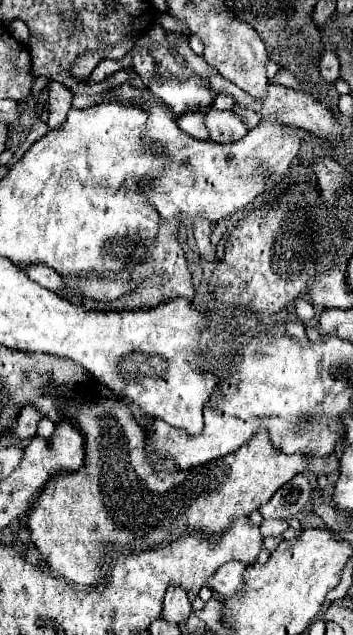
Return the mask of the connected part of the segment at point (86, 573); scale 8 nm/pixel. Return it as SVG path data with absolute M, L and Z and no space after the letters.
M115 398L81 402L67 408L63 412L63 418L77 426L77 430L85 436L85 466L77 472L61 472L49 478L29 510L27 524L33 544L39 548L51 570L83 586L103 582L101 560L107 552L149 550L153 546L165 546L189 532L205 532L209 536L217 536L227 530L235 518L249 516L263 502L267 502L285 482L307 468L305 454L283 454L281 450L273 448L269 434L265 430L259 430L237 452L225 458L217 458L217 462L211 462L209 466L183 472L173 470L171 462L161 462L163 472L155 472L145 456L145 430L137 426L127 402Z

